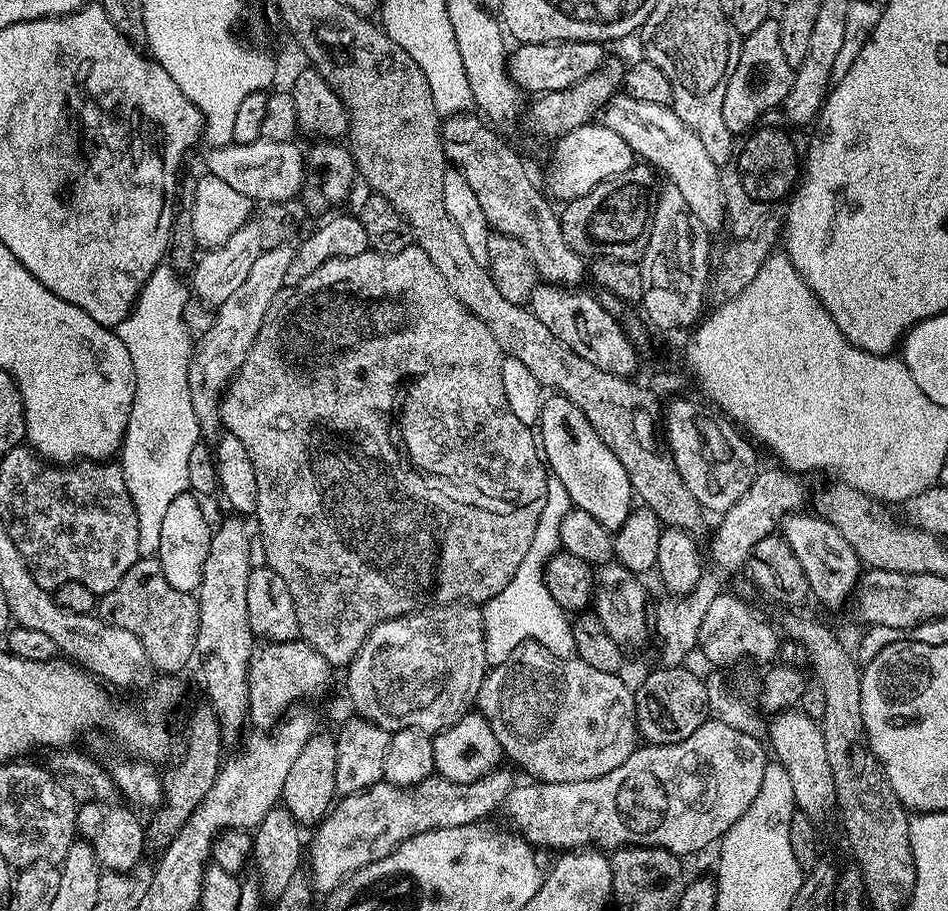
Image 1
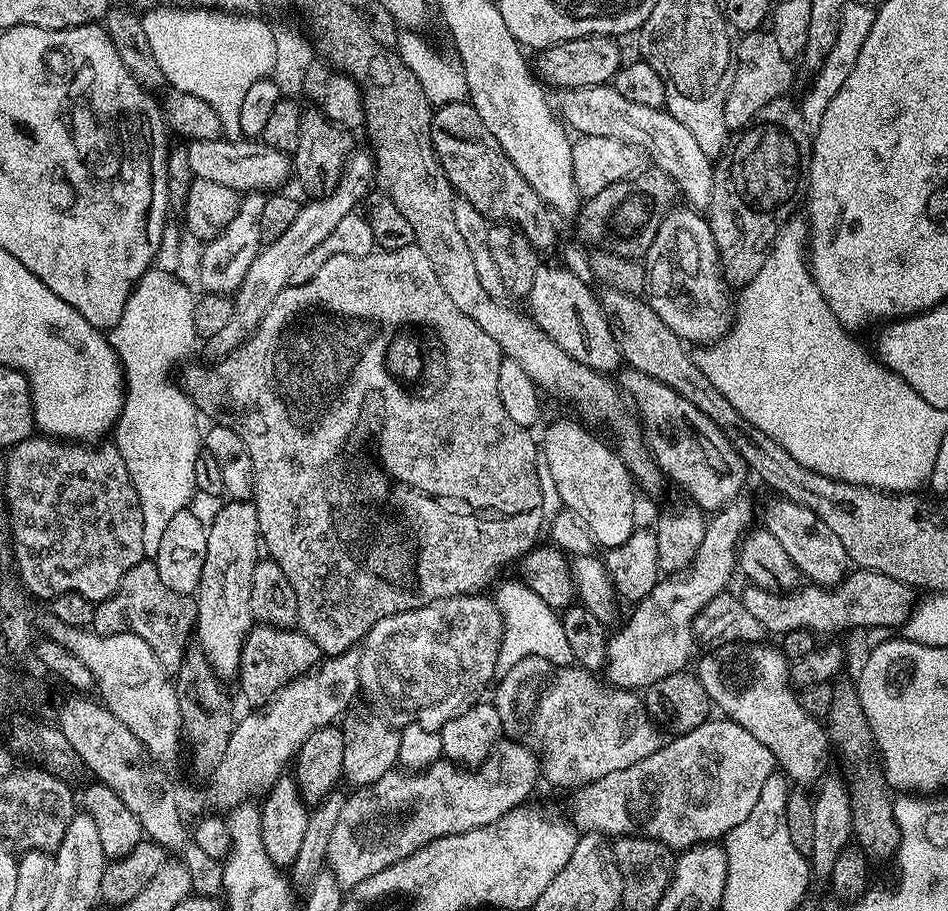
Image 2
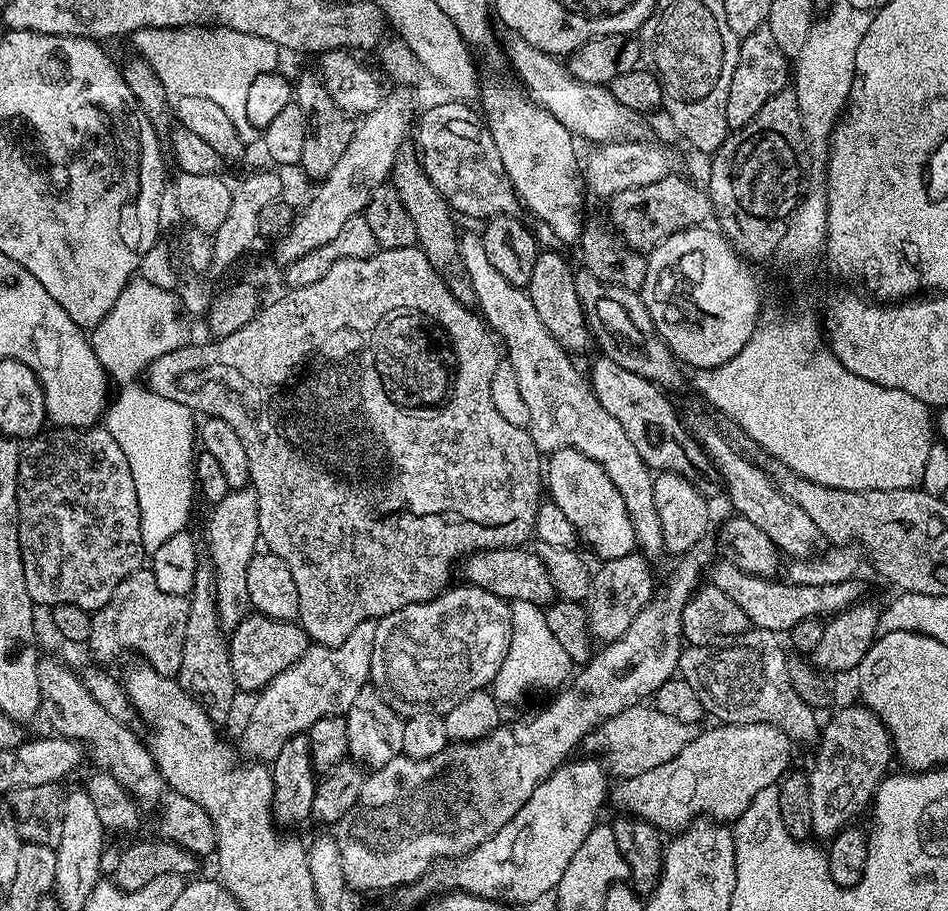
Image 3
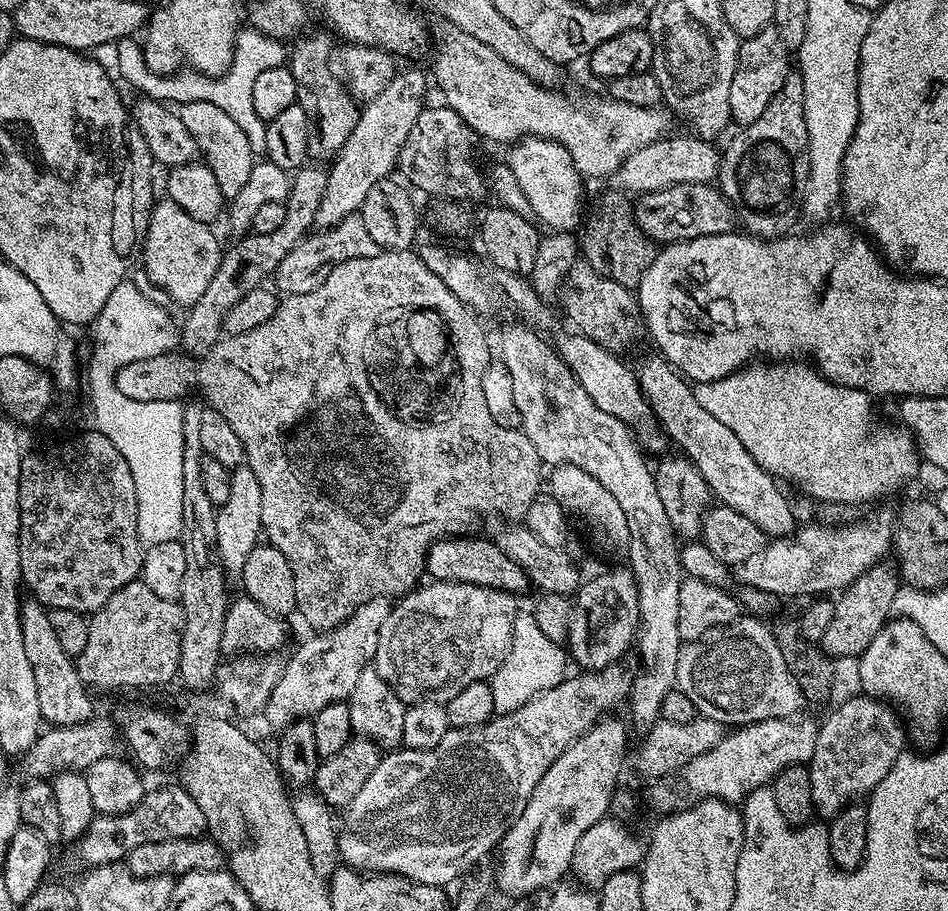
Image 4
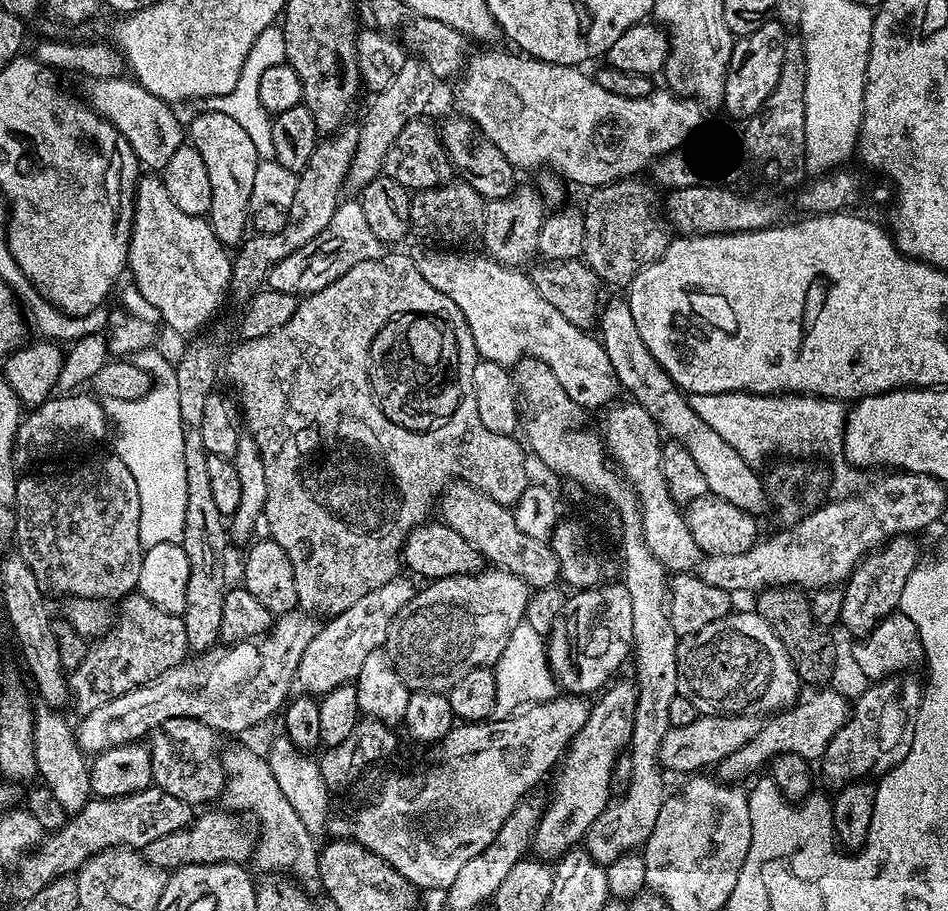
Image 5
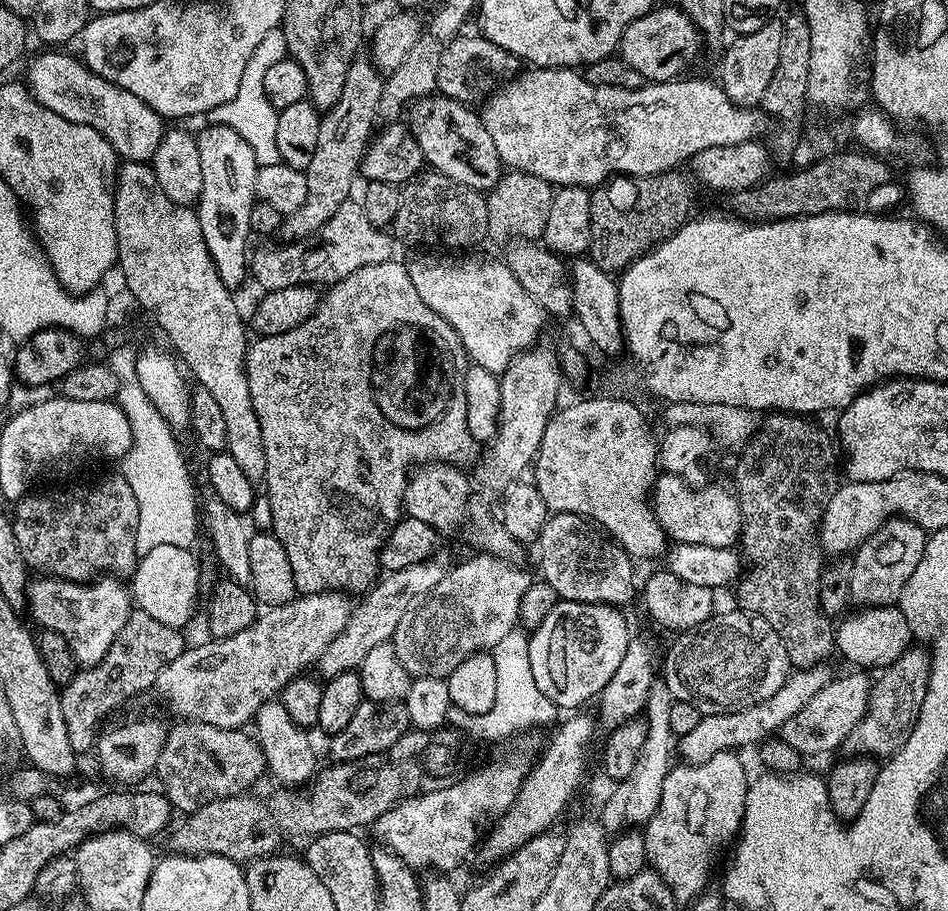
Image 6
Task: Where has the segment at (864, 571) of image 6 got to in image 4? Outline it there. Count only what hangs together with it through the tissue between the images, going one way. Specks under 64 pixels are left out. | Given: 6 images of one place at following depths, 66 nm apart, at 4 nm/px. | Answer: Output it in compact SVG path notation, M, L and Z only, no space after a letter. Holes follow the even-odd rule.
M881 562L866 570L849 588L843 589L834 600L834 619L826 629L823 651L833 658L859 658L893 615L894 594L898 594L901 586L897 569L891 563Z

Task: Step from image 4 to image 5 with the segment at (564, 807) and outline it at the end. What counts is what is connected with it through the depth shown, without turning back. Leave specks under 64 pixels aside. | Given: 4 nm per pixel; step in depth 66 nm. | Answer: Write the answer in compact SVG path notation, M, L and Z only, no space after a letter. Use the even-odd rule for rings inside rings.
M628 678L614 683L609 683L599 693L600 701L591 705L586 726L578 730L562 756L562 763L555 773L556 785L552 788L552 797L549 798L548 805L543 805L530 843L534 850L536 847L537 857L559 858L569 848L577 847L588 835L594 818L602 814L612 796L611 774L617 760L621 759L623 752L620 751L629 747L636 705L635 679Z

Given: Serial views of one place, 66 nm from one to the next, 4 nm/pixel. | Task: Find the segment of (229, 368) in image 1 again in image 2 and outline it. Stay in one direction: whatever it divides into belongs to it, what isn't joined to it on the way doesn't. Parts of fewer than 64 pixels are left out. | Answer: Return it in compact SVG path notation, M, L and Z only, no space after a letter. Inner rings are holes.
M353 151L344 167L344 176L338 182L338 186L329 196L309 199L301 203L298 210L298 218L286 229L286 234L274 242L264 244L261 247L258 258L254 258L254 266L246 270L246 278L242 278L242 286L234 294L235 308L232 320L226 322L218 334L214 334L207 341L208 348L213 352L213 357L225 357L235 353L237 349L251 336L252 332L264 316L264 311L282 294L282 290L288 287L290 274L298 267L298 261L304 257L309 250L314 250L318 242L323 242L332 233L334 226L342 222L351 212L361 207L362 201L367 197L374 184L376 175L376 162L371 151Z

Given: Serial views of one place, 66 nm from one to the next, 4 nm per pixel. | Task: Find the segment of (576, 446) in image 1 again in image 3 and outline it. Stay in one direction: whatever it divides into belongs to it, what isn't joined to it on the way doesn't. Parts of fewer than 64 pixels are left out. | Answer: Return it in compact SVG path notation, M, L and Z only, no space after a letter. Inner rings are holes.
M560 448L547 457L546 468L552 471L546 476L546 492L552 495L549 496L551 503L562 510L579 539L585 540L600 555L601 561L623 558L637 551L634 526L630 522L626 502L601 464L573 448Z

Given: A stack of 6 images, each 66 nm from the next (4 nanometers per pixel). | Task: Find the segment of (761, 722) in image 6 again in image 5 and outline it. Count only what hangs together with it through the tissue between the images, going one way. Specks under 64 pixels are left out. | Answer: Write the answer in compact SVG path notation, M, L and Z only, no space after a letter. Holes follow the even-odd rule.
M745 714L743 716L702 716L697 715L690 726L681 728L671 727L662 740L659 747L659 762L663 769L669 773L684 772L683 774L696 774L708 767L719 765L721 760L729 756L734 750L740 750L746 742L758 734L761 721L755 715ZM669 768L669 769L668 769Z

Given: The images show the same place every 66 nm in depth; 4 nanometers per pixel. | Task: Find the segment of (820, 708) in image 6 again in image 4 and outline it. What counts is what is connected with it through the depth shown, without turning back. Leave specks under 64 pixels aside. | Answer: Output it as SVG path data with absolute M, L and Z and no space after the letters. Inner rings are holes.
M796 718L779 720L753 720L729 731L718 746L706 750L681 768L678 773L680 784L689 801L724 800L727 804L739 805L751 792L771 785L776 775L786 766L808 765L814 754L817 721L804 720L799 724Z

